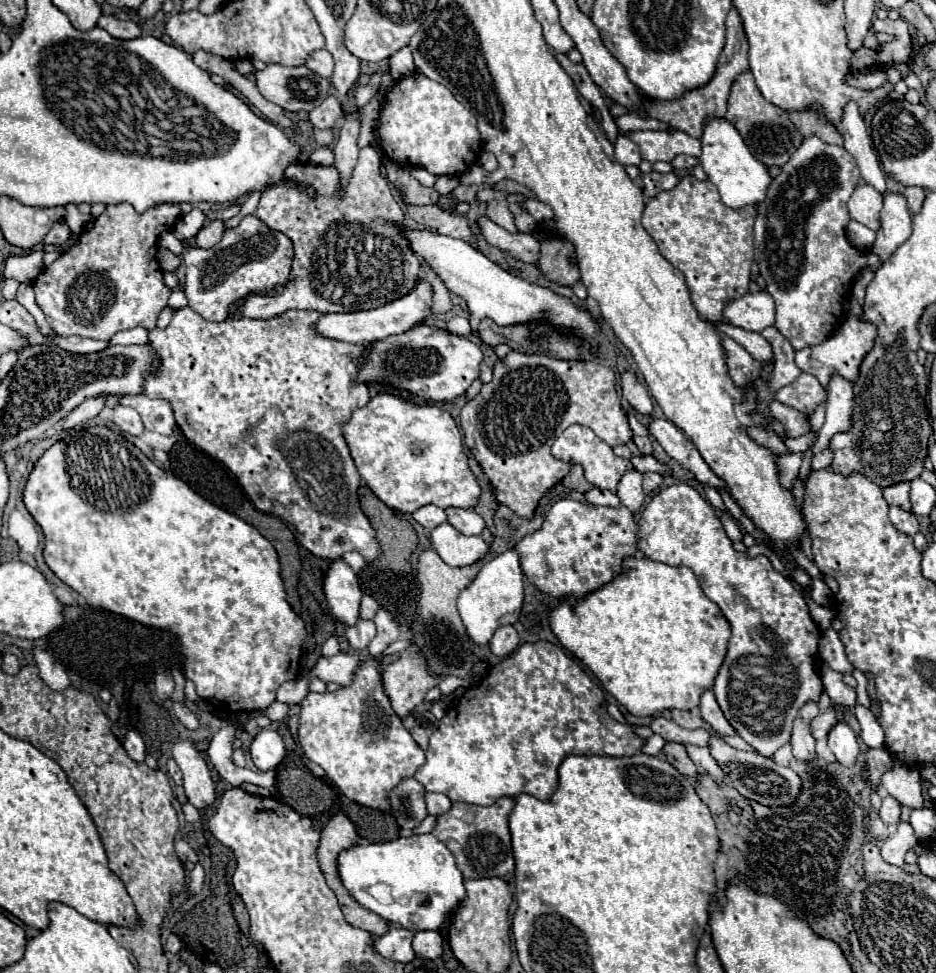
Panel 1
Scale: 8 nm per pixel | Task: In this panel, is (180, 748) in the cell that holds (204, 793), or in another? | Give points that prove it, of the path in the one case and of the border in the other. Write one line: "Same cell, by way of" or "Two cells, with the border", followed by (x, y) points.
Same cell, by way of (186, 765)

